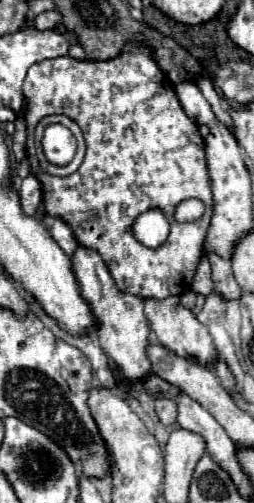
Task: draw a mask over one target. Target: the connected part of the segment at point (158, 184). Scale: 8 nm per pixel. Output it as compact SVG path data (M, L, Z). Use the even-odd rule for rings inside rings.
M134 34L134 38L136 42L126 42L122 46L122 52L110 60L74 60L68 56L60 56L32 64L24 80L24 96L28 98L26 154L32 166L32 174L42 184L46 212L64 220L72 228L78 244L92 248L102 256L116 286L122 292L140 298L168 298L190 290L196 266L204 256L202 246L212 218L212 188L204 158L204 140L198 132L198 124L184 114L176 98L174 84L170 84L170 80L158 68L158 62L152 56L152 48L144 40L144 34ZM50 112L72 118L82 128L88 144L82 166L66 178L48 176L46 172L42 172L34 154L32 124L38 124ZM188 198L202 200L206 212L196 222L180 224L174 218L174 210L182 200ZM150 208L158 208L164 212L164 216L170 218L170 236L158 248L140 246L132 232L134 220Z

